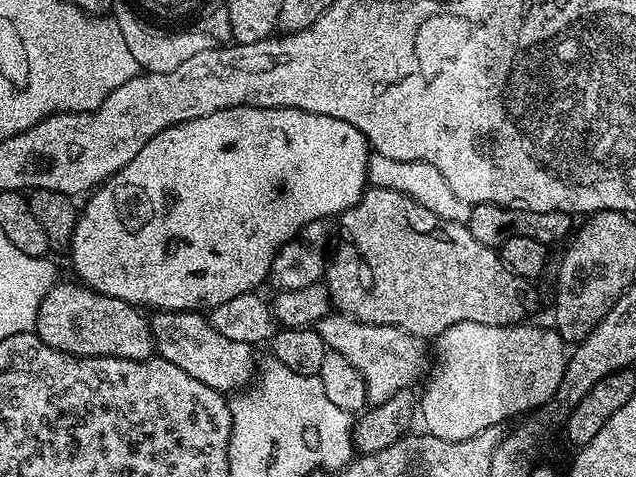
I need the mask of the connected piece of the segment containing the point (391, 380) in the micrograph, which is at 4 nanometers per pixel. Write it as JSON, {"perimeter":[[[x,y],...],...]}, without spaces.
{"perimeter":[[[327,314],[323,320],[318,321],[316,327],[329,351],[344,354],[344,358],[356,366],[356,374],[360,374],[364,382],[366,399],[371,405],[388,402],[388,398],[392,398],[398,390],[415,385],[427,369],[427,341],[421,336],[408,334],[402,328],[365,324],[341,314]]]}

